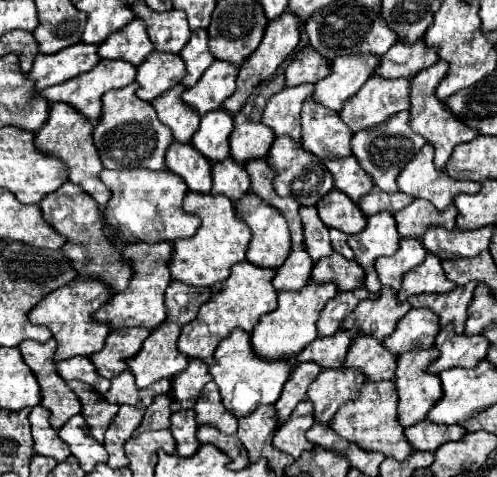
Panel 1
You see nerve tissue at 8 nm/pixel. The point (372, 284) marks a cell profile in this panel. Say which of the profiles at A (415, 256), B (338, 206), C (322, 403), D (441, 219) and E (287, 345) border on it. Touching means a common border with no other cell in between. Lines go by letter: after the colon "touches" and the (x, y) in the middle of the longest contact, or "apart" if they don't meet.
A: touches (382, 256)
B: touches (362, 230)
C: apart
D: touches (395, 227)
E: apart

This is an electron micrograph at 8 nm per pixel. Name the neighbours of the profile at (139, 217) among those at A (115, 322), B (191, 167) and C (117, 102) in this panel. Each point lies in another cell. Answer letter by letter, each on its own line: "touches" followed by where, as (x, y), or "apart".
A: touches (145, 241)
B: touches (178, 177)
C: touches (135, 169)

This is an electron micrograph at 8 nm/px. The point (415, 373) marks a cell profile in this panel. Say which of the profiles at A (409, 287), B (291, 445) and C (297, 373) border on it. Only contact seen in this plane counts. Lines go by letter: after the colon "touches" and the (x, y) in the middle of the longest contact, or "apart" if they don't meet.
A: apart
B: apart
C: apart

